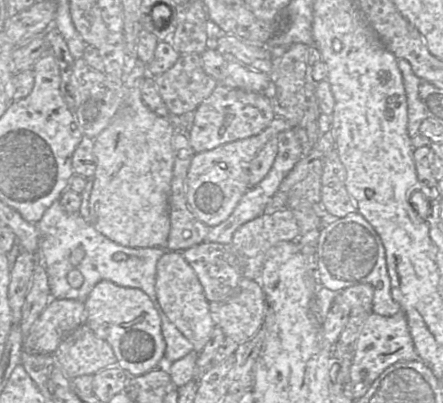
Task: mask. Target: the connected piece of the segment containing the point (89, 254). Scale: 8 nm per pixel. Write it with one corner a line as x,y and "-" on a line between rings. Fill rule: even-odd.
59,201
53,202
35,226
40,234
36,257
46,269
50,294
53,299
85,301
94,286
103,280
111,281
121,287
140,289
149,296
161,318
161,330
165,341
163,362
171,364
194,350
192,343
167,318
157,301
156,268
159,259
167,252
165,248
134,248
119,245
99,233
79,214
71,214
66,211
-
76,248
83,249
84,257
79,264
73,265
70,262
70,255
-
72,270
79,271
83,276
83,283
78,288
68,283
67,275

